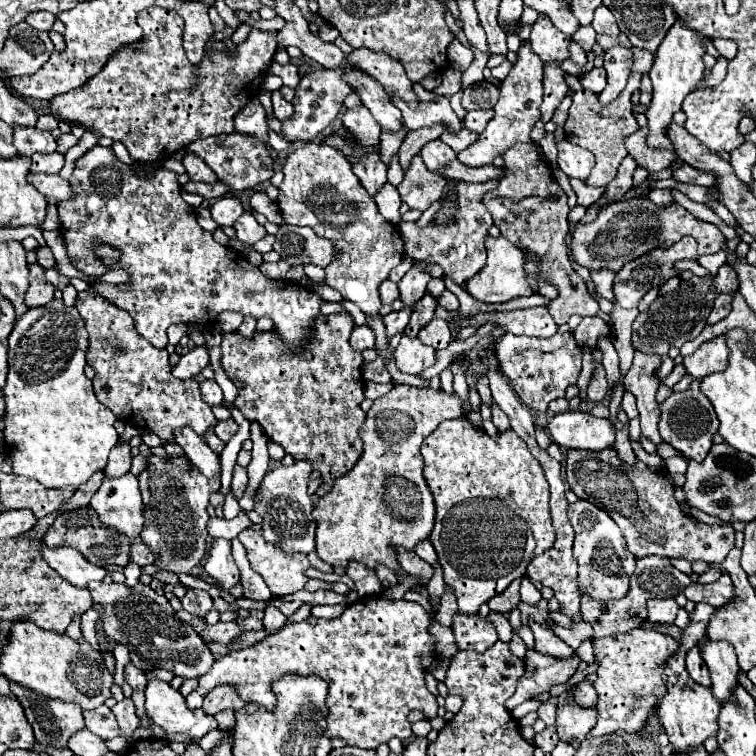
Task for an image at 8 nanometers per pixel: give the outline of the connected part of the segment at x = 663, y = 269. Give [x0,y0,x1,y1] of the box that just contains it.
[613,237,697,309]

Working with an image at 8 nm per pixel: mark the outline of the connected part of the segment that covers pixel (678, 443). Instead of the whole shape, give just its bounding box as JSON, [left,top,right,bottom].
[659,381,719,461]

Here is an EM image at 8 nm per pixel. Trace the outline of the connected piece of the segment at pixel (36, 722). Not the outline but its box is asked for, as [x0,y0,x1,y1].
[11,681,85,747]

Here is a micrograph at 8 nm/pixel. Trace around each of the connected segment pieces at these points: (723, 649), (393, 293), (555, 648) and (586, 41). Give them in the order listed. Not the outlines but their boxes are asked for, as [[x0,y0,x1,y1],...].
[[701,637,739,703],[379,281,399,303],[529,619,573,657],[571,25,595,55]]

